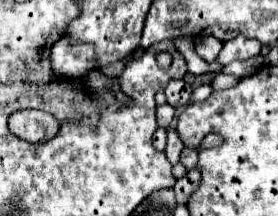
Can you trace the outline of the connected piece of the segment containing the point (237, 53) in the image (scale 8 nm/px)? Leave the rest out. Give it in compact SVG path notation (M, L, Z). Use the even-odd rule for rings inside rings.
M235 37L235 41L225 41L223 49L219 53L219 61L221 65L229 65L231 61L245 61L251 59L255 55L259 55L261 51L261 43L255 39L247 39L247 37Z

